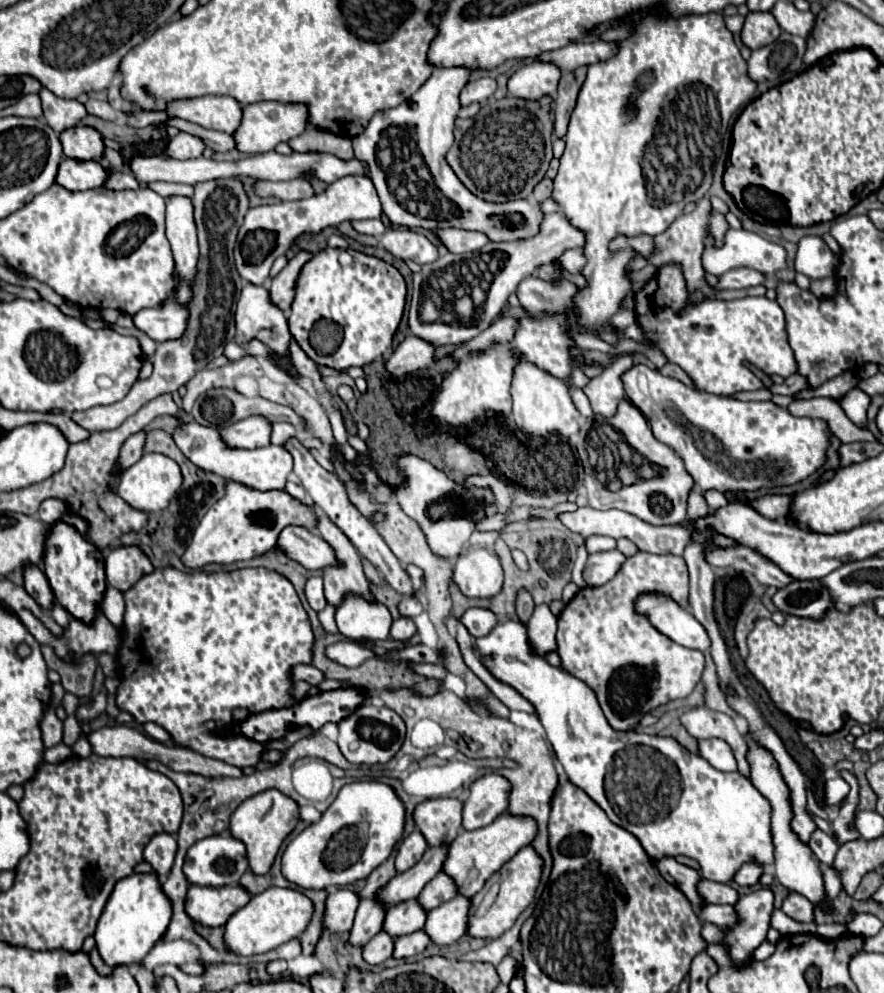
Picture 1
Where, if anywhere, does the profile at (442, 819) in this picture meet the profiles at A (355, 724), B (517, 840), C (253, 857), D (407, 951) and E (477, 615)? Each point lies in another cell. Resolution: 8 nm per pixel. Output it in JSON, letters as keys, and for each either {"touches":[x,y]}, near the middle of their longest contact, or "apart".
{"A":"apart","B":{"touches":[454,838]},"C":"apart","D":"apart","E":"apart"}

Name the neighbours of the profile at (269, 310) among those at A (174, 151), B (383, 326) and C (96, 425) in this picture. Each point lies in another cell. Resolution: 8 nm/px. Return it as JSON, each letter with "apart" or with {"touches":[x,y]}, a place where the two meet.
{"A":"apart","B":{"touches":[288,327]},"C":{"touches":[235,311]}}

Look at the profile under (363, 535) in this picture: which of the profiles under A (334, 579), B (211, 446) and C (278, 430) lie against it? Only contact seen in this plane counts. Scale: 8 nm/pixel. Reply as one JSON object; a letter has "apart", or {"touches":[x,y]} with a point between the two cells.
{"A":{"touches":[342,532]},"B":{"touches":[290,457]},"C":{"touches":[289,437]}}

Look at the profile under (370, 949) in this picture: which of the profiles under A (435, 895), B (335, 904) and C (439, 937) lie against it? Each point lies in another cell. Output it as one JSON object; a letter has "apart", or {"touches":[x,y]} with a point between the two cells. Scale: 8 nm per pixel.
{"A":"apart","B":"apart","C":"apart"}

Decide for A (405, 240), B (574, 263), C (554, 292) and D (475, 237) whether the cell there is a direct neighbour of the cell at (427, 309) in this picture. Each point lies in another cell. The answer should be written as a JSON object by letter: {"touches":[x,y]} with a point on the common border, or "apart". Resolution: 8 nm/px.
{"A":{"touches":[430,262]},"B":{"touches":[566,250]},"C":{"touches":[522,280]},"D":{"touches":[469,252]}}

